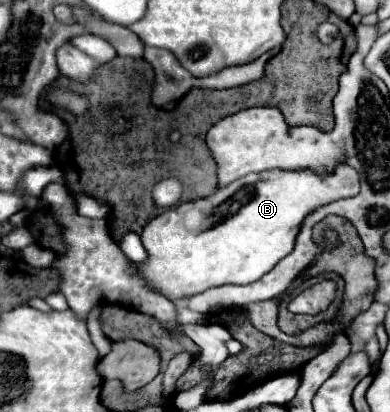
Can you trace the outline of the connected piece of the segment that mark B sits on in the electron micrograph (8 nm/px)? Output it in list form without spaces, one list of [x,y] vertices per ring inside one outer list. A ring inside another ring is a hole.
[[[337,166],[327,178],[311,170],[247,174],[207,198],[179,204],[151,218],[141,234],[147,258],[133,266],[139,278],[171,300],[215,286],[251,284],[291,252],[299,226],[311,210],[355,194],[359,194],[359,174],[351,166]]]

